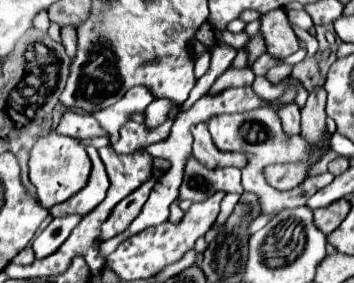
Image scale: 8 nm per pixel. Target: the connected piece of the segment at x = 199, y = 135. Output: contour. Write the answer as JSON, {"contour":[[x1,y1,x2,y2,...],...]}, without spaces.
{"contour":[[205,122,203,124,195,124,191,128,193,132,193,154,195,158,205,164,207,168,223,168,223,166,237,166,241,168,245,164,245,156,239,152,221,152,215,148,209,132,205,130]]}

